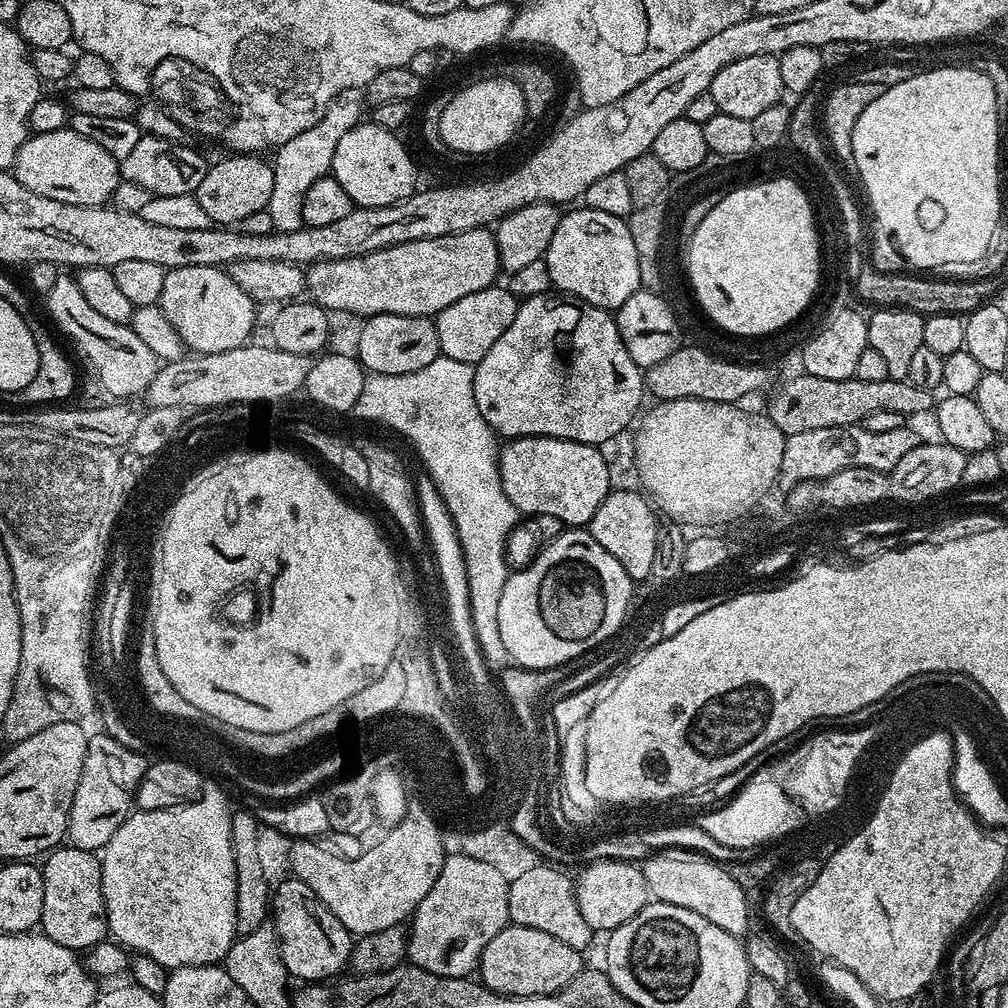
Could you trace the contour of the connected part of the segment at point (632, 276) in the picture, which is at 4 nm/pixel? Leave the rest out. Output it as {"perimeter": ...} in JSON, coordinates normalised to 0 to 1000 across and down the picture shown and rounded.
{"perimeter":[[[571,204],[568,210],[561,209],[554,220],[554,228],[550,228],[550,236],[546,236],[546,244],[539,253],[544,262],[547,285],[573,298],[580,298],[594,306],[610,308],[625,296],[625,292],[636,289],[634,276],[633,250],[629,237],[626,236],[622,221],[609,212],[597,212],[597,208]]]}

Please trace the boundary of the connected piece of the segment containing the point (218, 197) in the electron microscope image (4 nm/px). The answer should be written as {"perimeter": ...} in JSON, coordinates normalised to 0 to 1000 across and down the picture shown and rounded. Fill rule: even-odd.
{"perimeter":[[[226,153],[223,159],[211,162],[200,185],[192,191],[194,198],[214,224],[234,224],[237,218],[246,218],[253,210],[261,211],[268,200],[272,184],[272,169],[269,162],[257,154]]]}

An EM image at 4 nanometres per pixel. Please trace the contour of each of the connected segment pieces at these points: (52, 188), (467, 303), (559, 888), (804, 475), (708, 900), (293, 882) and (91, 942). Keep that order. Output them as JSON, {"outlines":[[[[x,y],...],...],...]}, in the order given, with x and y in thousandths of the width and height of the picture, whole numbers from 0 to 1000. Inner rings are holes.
{"outlines":[[[[69,125],[29,134],[16,154],[14,174],[22,185],[26,185],[26,188],[42,192],[42,196],[90,206],[106,203],[121,181],[119,160],[101,149],[97,141],[81,137],[81,133]]],[[[500,284],[474,288],[470,292],[462,292],[462,296],[454,296],[454,300],[446,300],[442,308],[434,310],[431,314],[437,352],[469,363],[475,361],[486,343],[490,343],[506,319],[510,319],[513,305],[513,296]]],[[[537,855],[530,863],[510,872],[505,876],[505,907],[508,917],[522,919],[526,923],[538,923],[538,927],[546,927],[554,931],[554,935],[562,935],[570,944],[578,945],[579,939],[586,935],[589,922],[577,911],[577,903],[571,894],[571,878],[568,870],[563,869],[556,859]]],[[[844,421],[819,423],[816,427],[796,427],[792,431],[779,433],[773,483],[784,486],[801,476],[817,476],[823,470],[831,470],[831,466],[840,464],[881,468],[895,458],[896,452],[909,444],[911,434],[903,425],[898,423],[869,431],[867,427],[859,427],[856,421]]],[[[662,841],[639,853],[637,864],[643,876],[643,884],[650,892],[665,899],[688,903],[688,907],[696,907],[696,911],[708,915],[708,919],[716,919],[716,923],[720,923],[725,929],[734,931],[743,924],[743,890],[738,881],[725,870],[723,862],[717,856],[690,844]]],[[[285,871],[278,878],[273,878],[272,884],[268,889],[268,913],[274,919],[276,935],[280,942],[280,954],[284,954],[284,962],[287,969],[298,971],[298,974],[325,974],[330,970],[336,969],[340,960],[346,959],[349,951],[349,938],[351,930],[349,926],[327,907],[327,903],[317,894],[315,887],[304,879],[304,875],[293,871]]],[[[61,839],[47,846],[43,854],[44,898],[39,920],[43,928],[58,935],[58,938],[72,942],[90,942],[94,937],[104,936],[108,928],[99,854],[100,850],[95,845],[70,839]]]]}

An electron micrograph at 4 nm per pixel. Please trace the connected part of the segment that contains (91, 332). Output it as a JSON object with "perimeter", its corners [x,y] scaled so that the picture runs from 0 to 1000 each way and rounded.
{"perimeter":[[[61,272],[58,280],[54,280],[54,288],[46,292],[48,310],[52,317],[75,340],[75,345],[87,356],[89,364],[95,368],[99,381],[111,395],[129,395],[146,390],[149,379],[155,374],[157,358],[153,347],[133,331],[127,321],[109,319],[103,315],[85,296],[85,292],[70,273]]]}

